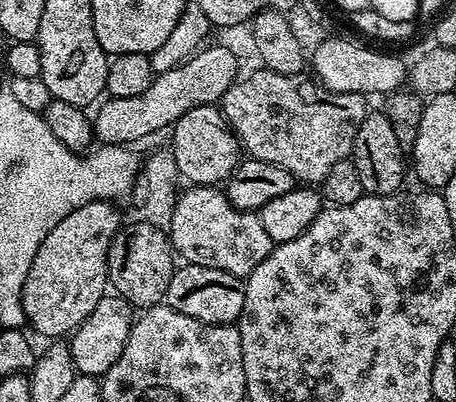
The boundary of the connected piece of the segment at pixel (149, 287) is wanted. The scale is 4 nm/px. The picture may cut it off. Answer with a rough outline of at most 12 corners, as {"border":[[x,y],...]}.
{"border":[[123,224],[108,247],[113,292],[165,302],[176,254],[165,228]]}

